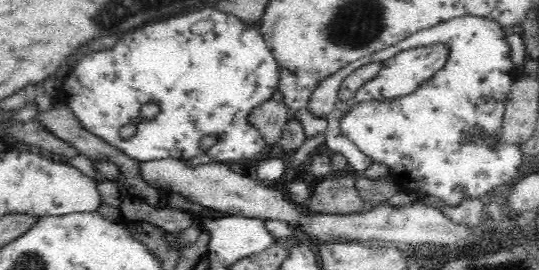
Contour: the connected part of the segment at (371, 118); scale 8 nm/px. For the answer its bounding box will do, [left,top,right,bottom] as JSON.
[309,16,523,206]

